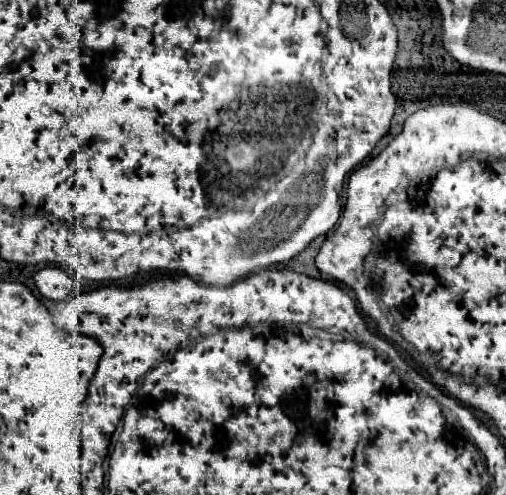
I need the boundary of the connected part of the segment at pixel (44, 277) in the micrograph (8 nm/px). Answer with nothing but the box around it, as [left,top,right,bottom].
[34,266,74,300]

